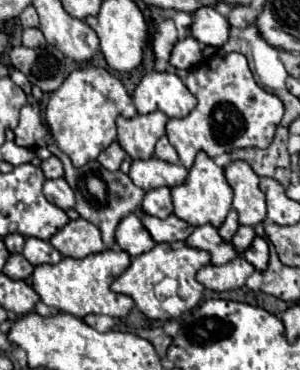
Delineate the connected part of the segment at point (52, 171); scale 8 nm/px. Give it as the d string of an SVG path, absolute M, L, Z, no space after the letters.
M51 156L51 158L43 160L41 170L43 170L45 178L61 178L63 176L63 164L57 156Z

